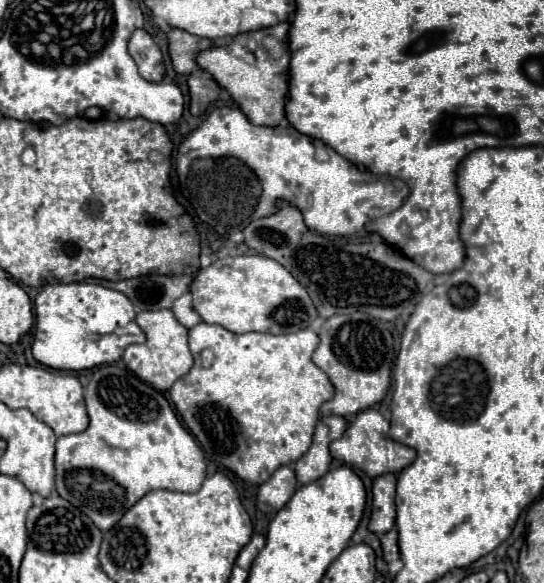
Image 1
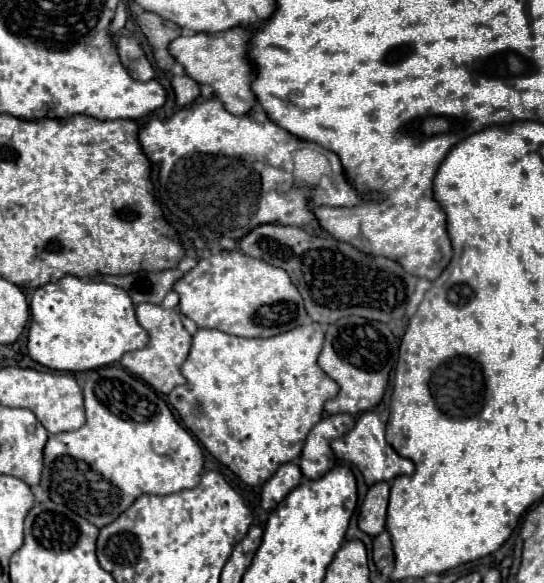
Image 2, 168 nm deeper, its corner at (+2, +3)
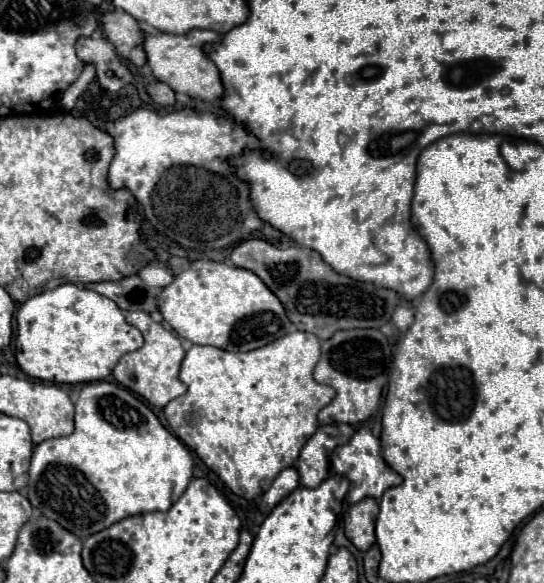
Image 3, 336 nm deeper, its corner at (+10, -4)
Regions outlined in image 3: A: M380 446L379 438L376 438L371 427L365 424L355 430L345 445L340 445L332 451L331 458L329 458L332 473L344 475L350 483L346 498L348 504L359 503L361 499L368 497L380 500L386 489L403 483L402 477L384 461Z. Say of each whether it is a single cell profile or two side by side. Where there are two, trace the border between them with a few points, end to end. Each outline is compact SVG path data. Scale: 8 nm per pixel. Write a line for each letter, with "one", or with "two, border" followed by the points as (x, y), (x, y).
A: one

